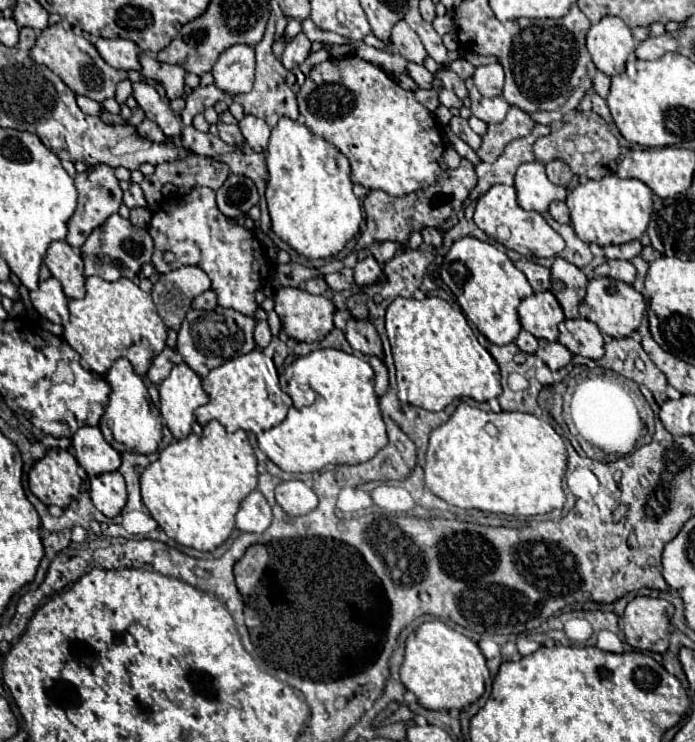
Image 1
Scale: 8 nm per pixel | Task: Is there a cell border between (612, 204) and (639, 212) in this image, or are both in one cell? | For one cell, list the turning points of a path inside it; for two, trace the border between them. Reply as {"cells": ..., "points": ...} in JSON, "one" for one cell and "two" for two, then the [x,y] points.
{"cells":"one","points":[[618,215]]}

